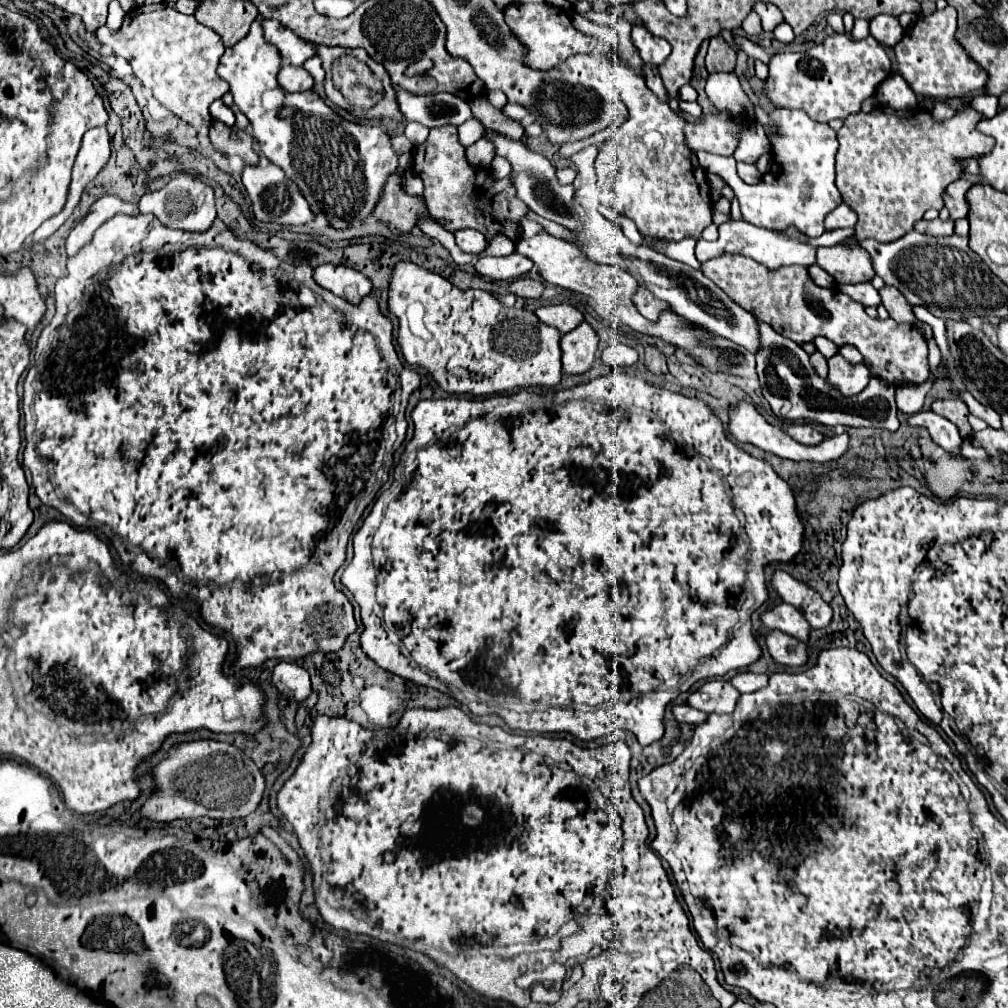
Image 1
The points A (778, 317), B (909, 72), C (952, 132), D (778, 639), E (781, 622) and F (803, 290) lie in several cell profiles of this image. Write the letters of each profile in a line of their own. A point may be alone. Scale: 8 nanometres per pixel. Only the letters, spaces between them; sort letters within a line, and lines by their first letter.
A F
B
C
D
E

